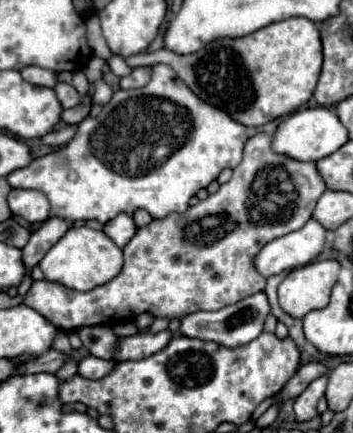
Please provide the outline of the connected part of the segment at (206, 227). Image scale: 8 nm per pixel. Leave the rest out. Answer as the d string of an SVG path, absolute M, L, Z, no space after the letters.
M260 132L252 136L246 142L242 162L234 168L234 176L230 178L230 182L222 184L216 194L200 200L196 206L190 206L184 214L170 214L162 220L152 220L144 228L138 228L136 236L124 246L124 268L114 280L88 292L78 292L56 282L40 280L32 284L32 288L24 296L24 304L40 312L60 330L68 332L82 326L136 318L144 312L150 312L154 318L182 320L190 312L220 310L228 304L236 304L246 296L252 296L254 292L262 292L266 286L266 278L254 268L254 256L270 240L302 228L312 218L318 196L326 190L326 184L314 162L300 162L276 154L270 148L270 140L274 140L274 134Z

